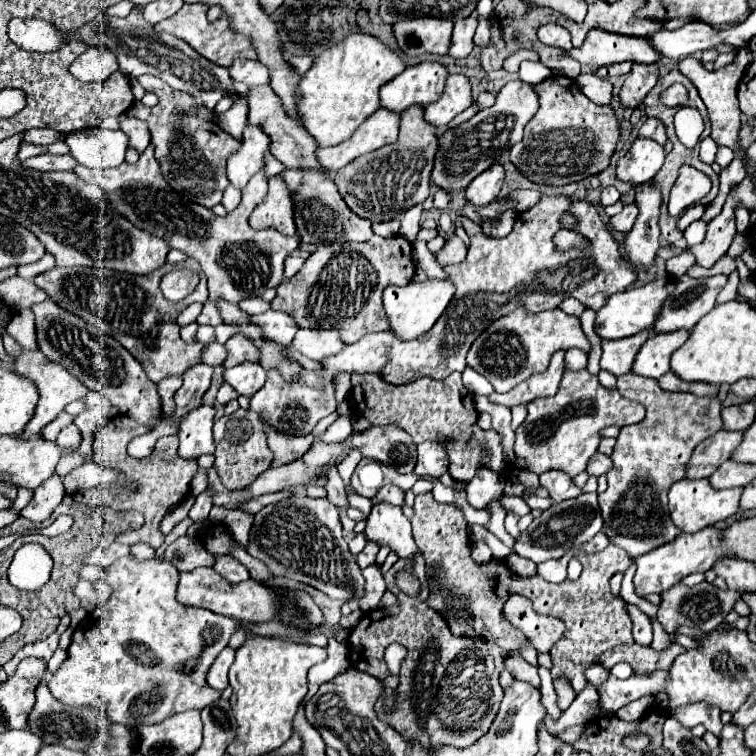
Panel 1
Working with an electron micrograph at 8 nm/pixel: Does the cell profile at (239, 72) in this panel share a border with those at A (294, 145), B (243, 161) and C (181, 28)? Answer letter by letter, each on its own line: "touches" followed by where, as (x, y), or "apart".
A: touches (256, 86)
B: apart
C: touches (242, 58)

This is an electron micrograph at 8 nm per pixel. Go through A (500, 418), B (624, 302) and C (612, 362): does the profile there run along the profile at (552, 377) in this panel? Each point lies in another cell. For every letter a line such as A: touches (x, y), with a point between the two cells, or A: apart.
A: touches (497, 403)
B: apart
C: apart

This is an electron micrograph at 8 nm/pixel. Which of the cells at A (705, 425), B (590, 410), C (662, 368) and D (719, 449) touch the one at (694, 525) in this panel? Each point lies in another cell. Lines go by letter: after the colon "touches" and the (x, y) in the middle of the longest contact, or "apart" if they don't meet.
A: touches (668, 506)
B: apart
C: apart
D: touches (696, 479)

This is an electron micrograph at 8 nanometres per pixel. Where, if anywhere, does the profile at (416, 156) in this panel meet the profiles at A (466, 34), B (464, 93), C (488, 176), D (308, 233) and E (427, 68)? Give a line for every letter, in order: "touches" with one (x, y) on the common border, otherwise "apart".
A: apart
B: touches (428, 122)
C: apart
D: touches (346, 204)
E: touches (412, 105)

